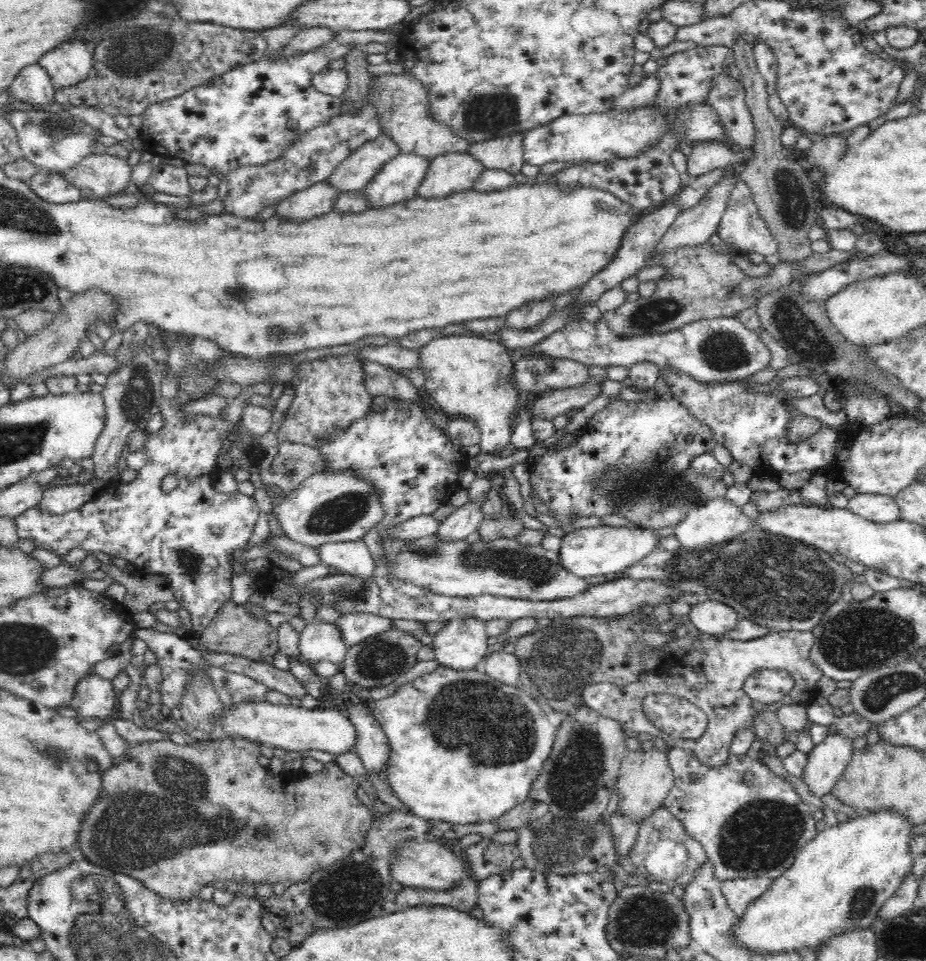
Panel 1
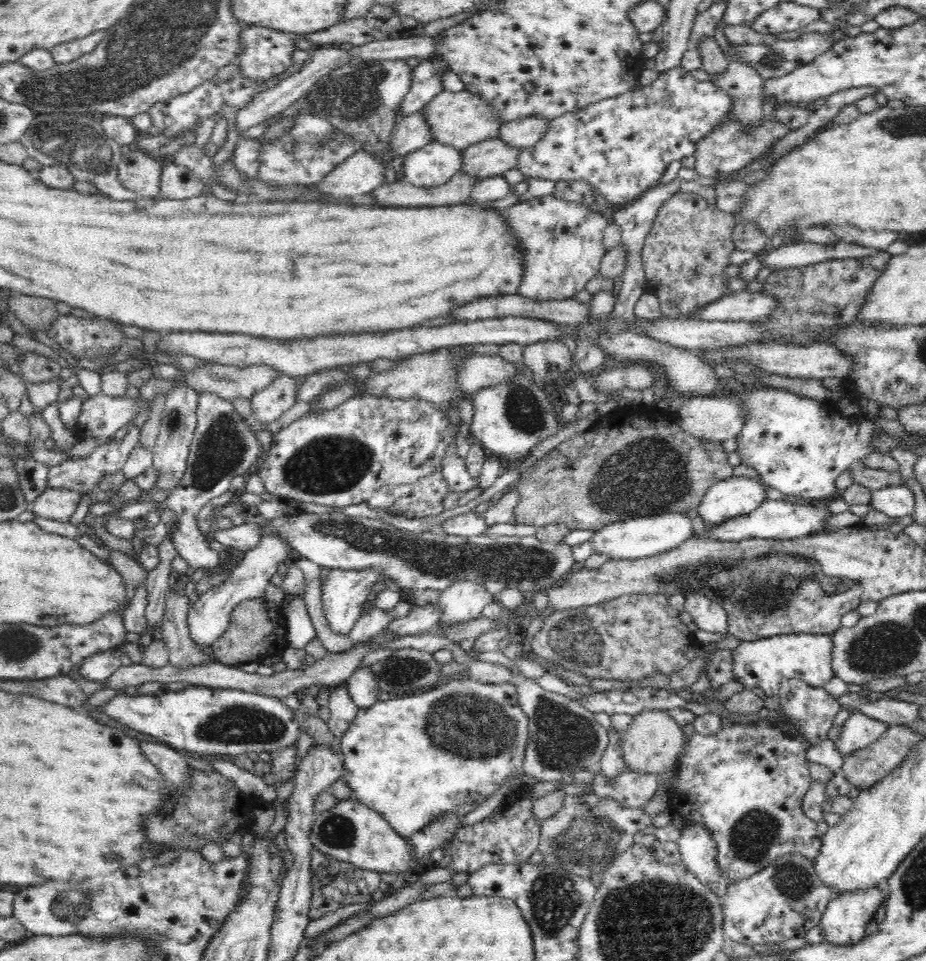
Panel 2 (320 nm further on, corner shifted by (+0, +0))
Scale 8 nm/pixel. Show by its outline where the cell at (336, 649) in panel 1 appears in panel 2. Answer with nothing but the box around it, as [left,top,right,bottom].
[321,568,386,635]

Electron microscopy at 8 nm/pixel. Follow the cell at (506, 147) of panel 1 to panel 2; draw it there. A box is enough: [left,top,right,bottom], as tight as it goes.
[499,115,551,150]

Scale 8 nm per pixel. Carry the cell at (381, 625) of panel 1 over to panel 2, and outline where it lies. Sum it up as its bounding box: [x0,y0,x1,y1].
[387,601,441,636]

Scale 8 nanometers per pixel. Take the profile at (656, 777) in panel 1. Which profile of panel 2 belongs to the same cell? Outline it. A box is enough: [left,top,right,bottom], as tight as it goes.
[623,710,684,775]

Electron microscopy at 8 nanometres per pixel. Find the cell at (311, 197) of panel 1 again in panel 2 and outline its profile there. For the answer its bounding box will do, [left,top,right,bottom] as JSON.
[316,149,385,200]

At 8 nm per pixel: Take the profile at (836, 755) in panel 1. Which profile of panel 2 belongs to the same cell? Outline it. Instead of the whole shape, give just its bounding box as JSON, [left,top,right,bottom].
[836,711,890,757]

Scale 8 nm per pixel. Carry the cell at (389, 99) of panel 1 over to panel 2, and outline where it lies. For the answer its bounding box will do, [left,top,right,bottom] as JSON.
[423,90,504,150]

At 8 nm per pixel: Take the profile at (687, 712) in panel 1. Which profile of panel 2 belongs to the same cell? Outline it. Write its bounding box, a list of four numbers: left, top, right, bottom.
[669,678,841,883]

